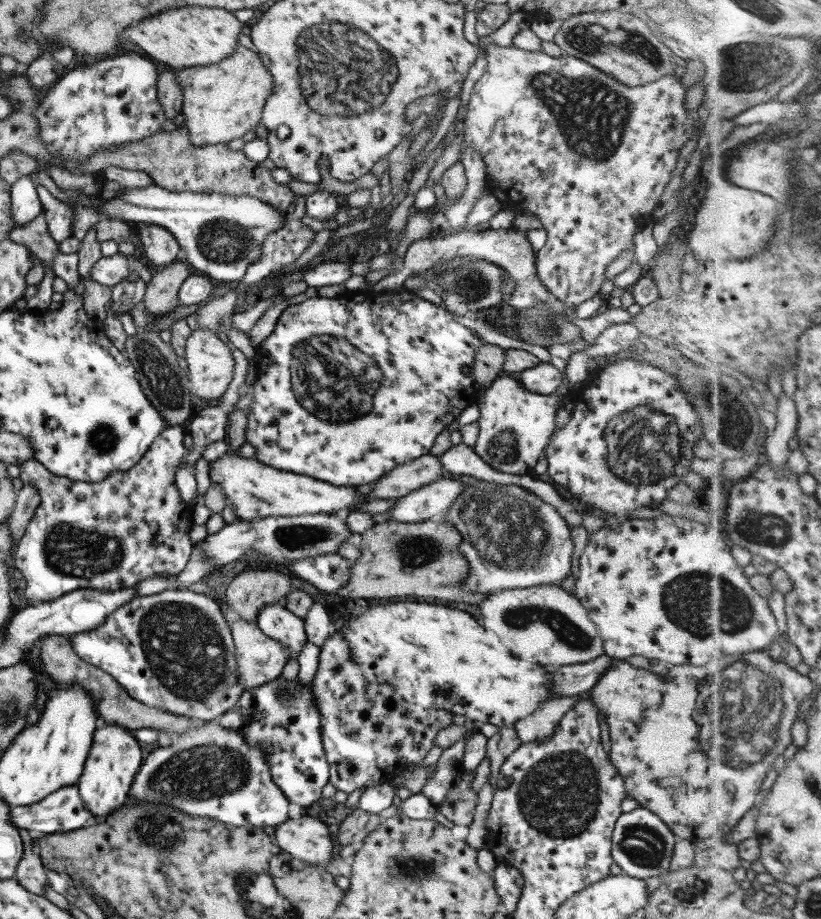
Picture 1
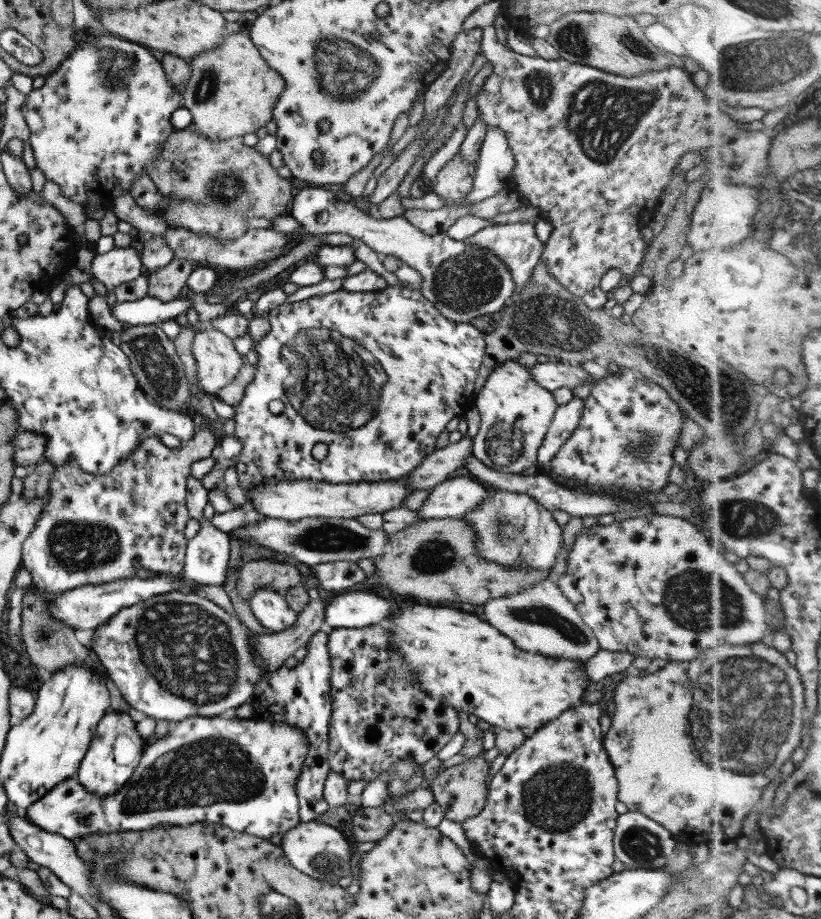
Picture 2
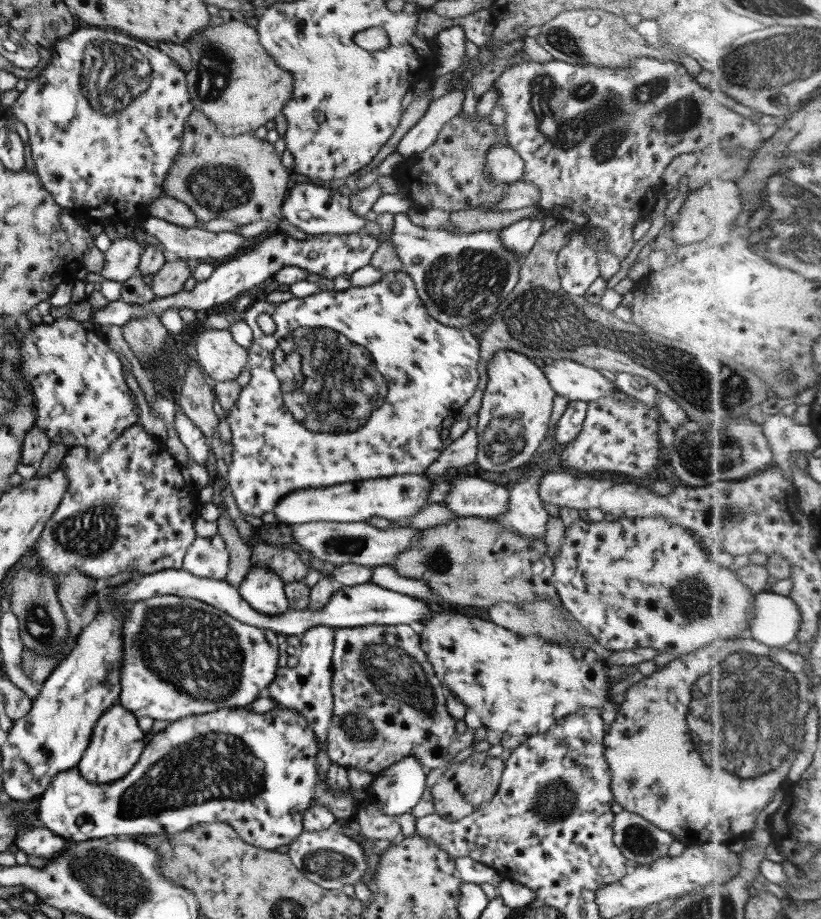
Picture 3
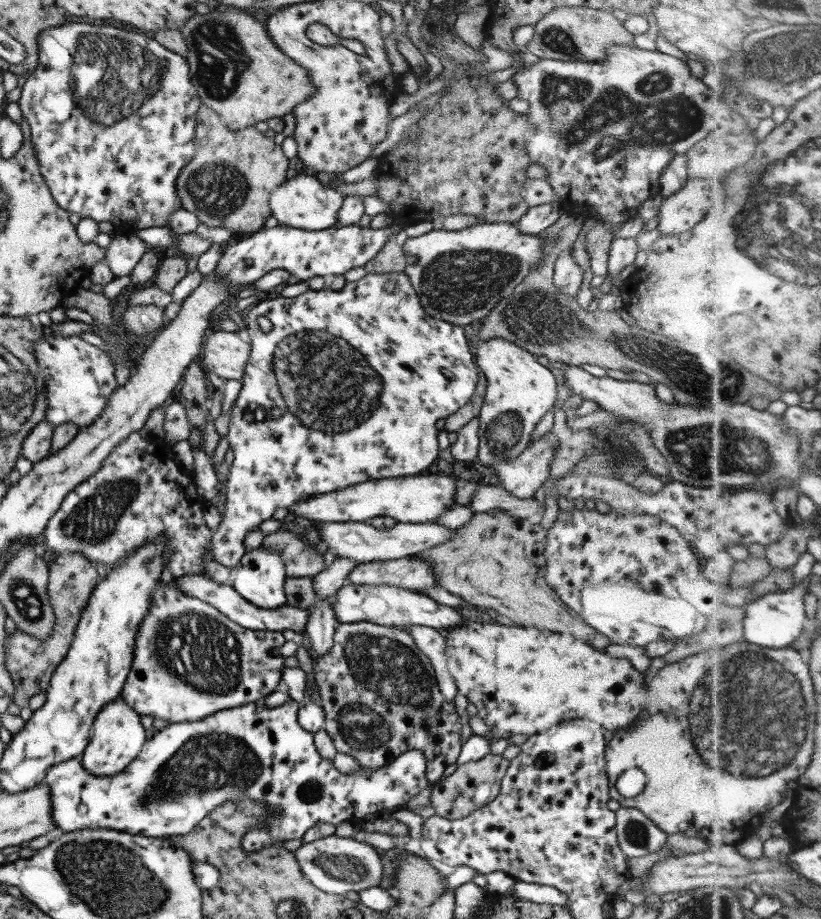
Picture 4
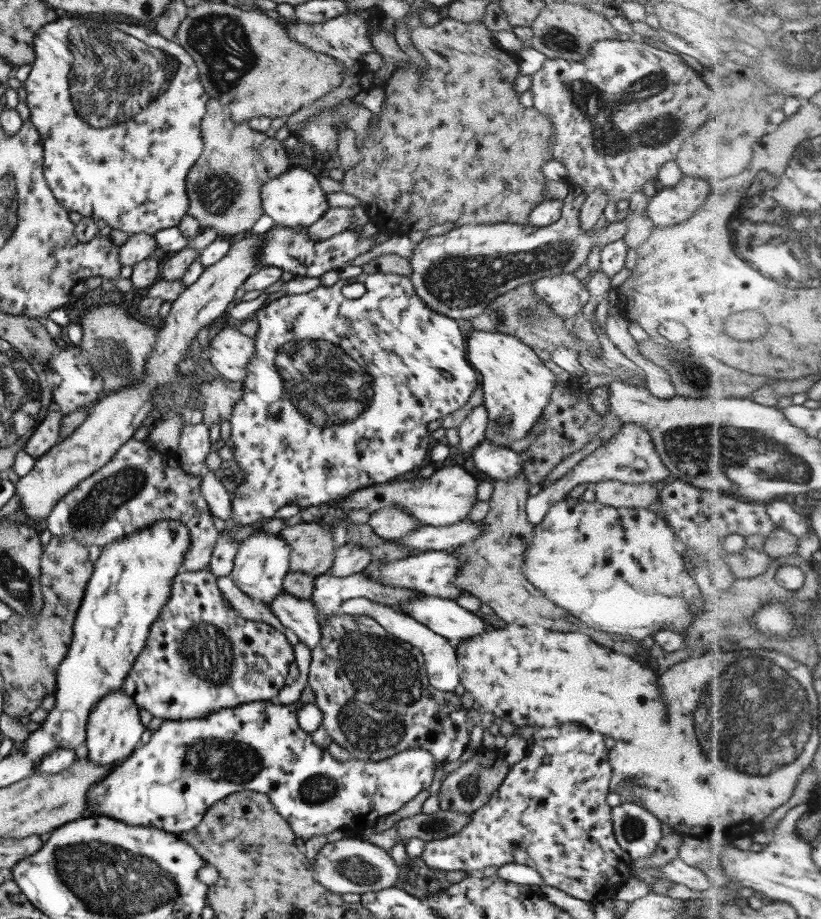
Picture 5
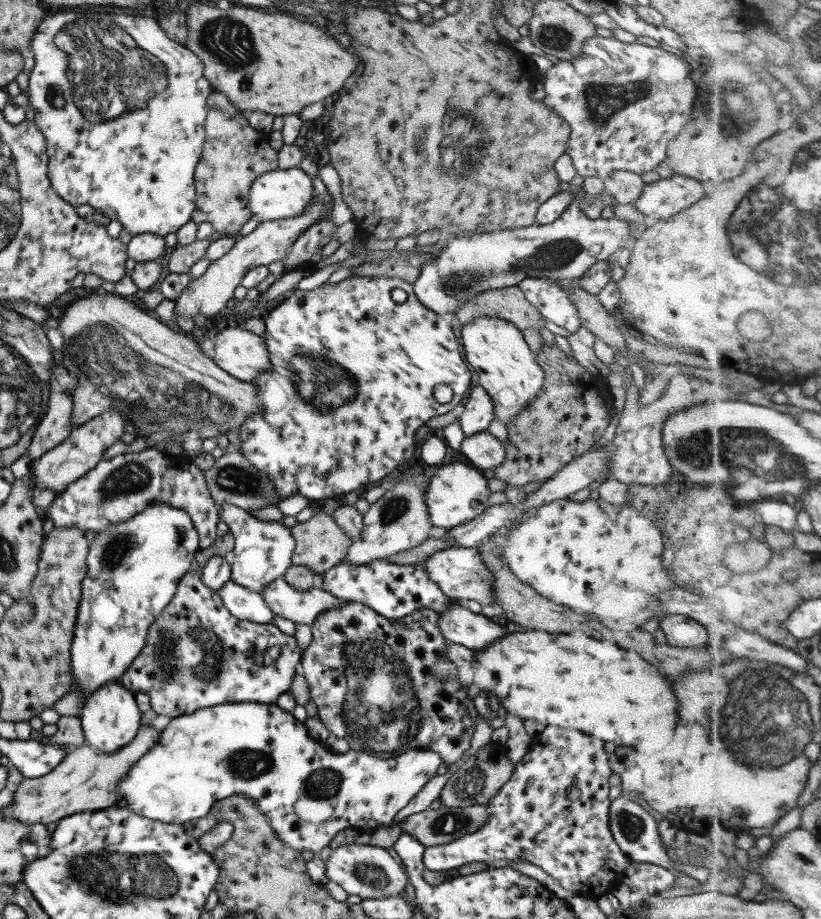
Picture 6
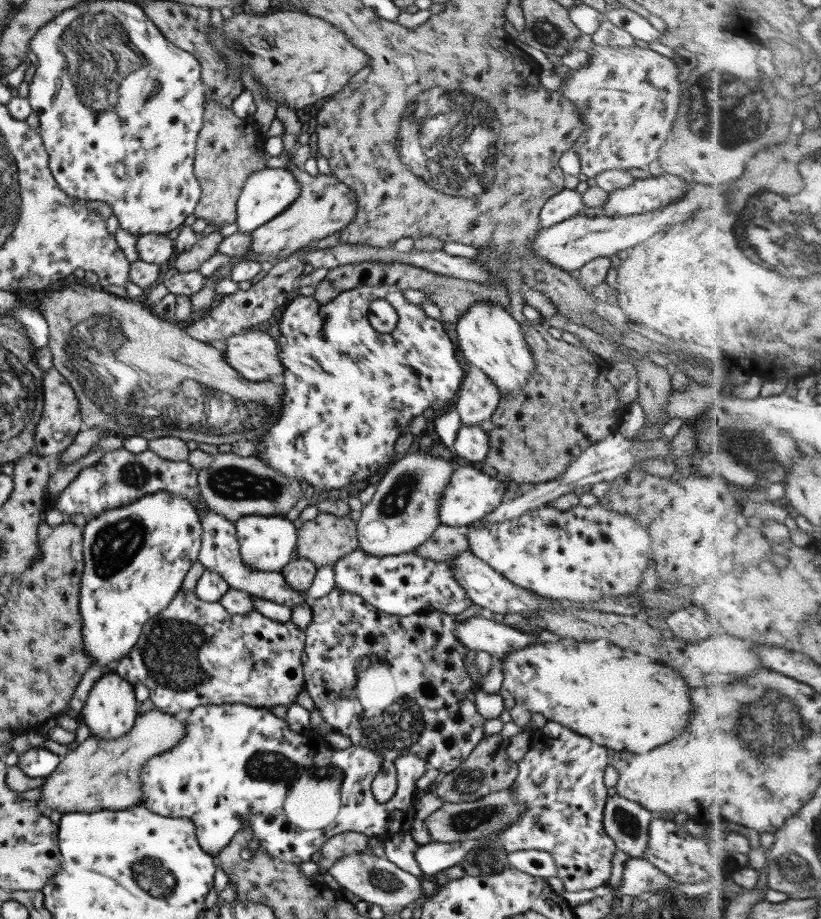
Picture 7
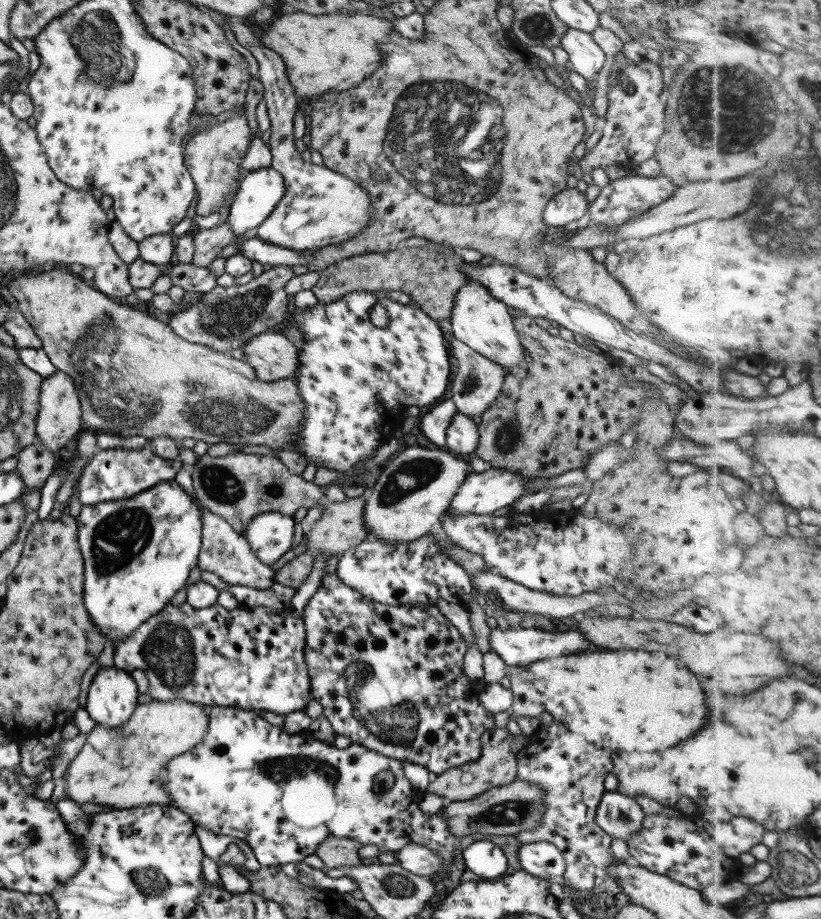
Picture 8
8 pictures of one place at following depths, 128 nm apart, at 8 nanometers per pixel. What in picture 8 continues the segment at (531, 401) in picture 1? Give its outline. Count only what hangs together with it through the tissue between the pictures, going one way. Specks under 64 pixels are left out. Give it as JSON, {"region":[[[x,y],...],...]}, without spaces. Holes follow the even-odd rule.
{"region":[[[467,278],[459,290],[453,296],[453,306],[451,306],[451,334],[463,344],[467,344],[473,352],[481,354],[483,358],[495,362],[501,366],[505,376],[517,368],[523,360],[523,345],[519,343],[517,333],[513,329],[512,317],[507,312],[507,306],[501,301],[493,298],[489,291]]]}

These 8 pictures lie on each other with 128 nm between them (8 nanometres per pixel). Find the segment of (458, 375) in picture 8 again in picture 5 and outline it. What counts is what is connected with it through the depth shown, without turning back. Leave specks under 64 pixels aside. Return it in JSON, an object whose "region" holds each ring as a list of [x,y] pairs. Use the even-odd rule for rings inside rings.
{"region":[[[483,404],[475,406],[469,414],[459,422],[455,428],[457,430],[459,443],[458,449],[463,452],[471,452],[481,440],[484,440],[483,431],[485,431],[485,424],[487,424],[487,410]]]}

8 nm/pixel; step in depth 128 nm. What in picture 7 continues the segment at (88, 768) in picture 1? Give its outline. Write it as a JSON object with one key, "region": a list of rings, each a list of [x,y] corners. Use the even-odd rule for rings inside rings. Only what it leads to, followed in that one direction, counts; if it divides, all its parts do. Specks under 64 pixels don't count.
{"region":[[[105,672],[89,689],[83,707],[80,710],[80,720],[89,728],[90,736],[99,738],[101,741],[111,741],[120,738],[129,732],[135,716],[139,702],[133,695],[133,685],[128,684],[114,672]]]}

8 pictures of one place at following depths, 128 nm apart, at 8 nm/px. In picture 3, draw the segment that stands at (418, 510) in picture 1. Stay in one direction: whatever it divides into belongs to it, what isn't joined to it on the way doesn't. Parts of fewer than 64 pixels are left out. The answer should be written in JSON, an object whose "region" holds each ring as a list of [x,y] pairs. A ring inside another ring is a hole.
{"region":[[[473,476],[448,480],[449,492],[442,504],[455,517],[493,518],[503,513],[508,502],[508,490]]]}

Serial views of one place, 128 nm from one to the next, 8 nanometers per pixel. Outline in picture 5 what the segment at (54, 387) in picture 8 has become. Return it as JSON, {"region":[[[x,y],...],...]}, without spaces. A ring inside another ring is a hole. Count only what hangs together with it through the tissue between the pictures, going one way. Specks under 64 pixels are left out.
{"region":[[[50,407],[43,420],[30,433],[25,446],[22,448],[25,454],[33,458],[41,458],[52,446],[60,441],[59,425],[61,425],[59,410]]]}

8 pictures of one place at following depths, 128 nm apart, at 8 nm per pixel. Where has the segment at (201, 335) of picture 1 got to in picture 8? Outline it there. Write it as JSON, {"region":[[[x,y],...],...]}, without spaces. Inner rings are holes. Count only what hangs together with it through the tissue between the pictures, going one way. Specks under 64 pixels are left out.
{"region":[[[280,332],[256,334],[247,339],[240,349],[245,356],[244,362],[263,382],[291,378],[299,365],[299,349]]]}

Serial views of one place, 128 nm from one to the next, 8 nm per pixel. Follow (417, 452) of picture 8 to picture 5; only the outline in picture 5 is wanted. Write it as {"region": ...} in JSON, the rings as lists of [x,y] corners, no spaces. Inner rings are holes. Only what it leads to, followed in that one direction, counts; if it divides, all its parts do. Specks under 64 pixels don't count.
{"region":[[[395,506],[384,507],[369,515],[367,526],[371,527],[373,534],[383,541],[396,543],[396,541],[420,525],[411,514],[401,512]],[[345,544],[335,550],[333,563],[328,573],[335,578],[343,578],[362,571],[372,561],[367,548]]]}

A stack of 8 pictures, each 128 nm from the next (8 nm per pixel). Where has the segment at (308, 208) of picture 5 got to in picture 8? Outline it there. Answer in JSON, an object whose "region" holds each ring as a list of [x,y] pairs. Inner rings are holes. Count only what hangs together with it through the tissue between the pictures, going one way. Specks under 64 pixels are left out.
{"region":[[[270,166],[243,174],[232,203],[224,213],[231,232],[234,235],[254,232],[281,200],[284,188],[283,177]]]}

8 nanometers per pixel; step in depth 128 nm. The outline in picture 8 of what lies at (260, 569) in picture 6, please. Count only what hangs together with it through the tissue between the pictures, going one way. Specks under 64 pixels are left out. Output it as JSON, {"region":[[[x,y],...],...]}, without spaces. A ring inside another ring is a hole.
{"region":[[[264,512],[247,522],[242,536],[259,562],[269,567],[291,546],[294,520],[278,512]]]}

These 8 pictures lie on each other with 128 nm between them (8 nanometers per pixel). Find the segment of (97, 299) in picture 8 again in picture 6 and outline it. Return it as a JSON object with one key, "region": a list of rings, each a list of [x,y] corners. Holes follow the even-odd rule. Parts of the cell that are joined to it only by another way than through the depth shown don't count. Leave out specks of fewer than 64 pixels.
{"region":[[[99,293],[87,296],[82,294],[80,297],[76,296],[75,300],[69,302],[69,305],[64,308],[57,323],[58,326],[56,328],[63,337],[63,346],[61,348],[63,354],[59,365],[63,365],[73,377],[77,378],[77,386],[75,386],[75,390],[71,394],[71,424],[73,424],[73,427],[87,422],[87,420],[101,414],[107,407],[111,407],[111,409],[123,413],[125,424],[129,422],[139,437],[145,438],[153,432],[161,432],[162,430],[173,433],[185,433],[185,431],[191,430],[195,431],[201,440],[204,438],[214,439],[218,434],[226,434],[227,430],[238,432],[239,425],[245,421],[245,417],[249,413],[257,414],[257,411],[261,409],[261,402],[257,400],[257,390],[255,390],[254,385],[249,382],[241,382],[241,380],[227,374],[225,370],[221,370],[211,358],[200,351],[199,343],[197,343],[197,340],[193,336],[189,335],[187,330],[181,331],[173,324],[163,323],[159,319],[156,320],[150,317],[149,314],[139,310],[131,302],[119,295]]]}

